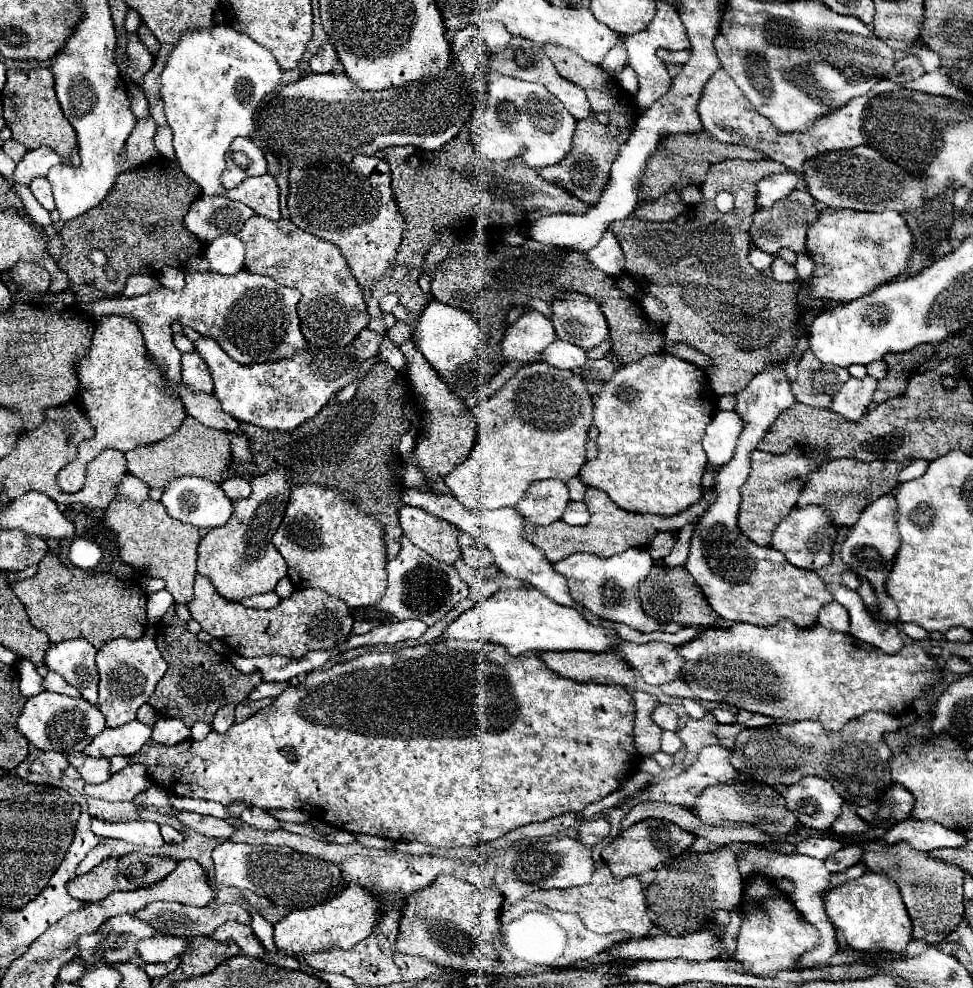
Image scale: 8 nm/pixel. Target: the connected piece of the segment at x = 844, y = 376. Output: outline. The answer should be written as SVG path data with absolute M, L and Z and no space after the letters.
M824 364L820 370L812 372L812 386L824 394L836 394L848 378L850 374L846 368Z

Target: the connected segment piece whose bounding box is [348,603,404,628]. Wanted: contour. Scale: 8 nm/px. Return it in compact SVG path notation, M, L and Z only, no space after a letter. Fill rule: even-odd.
M378 603L374 606L348 609L350 610L350 615L354 620L369 620L373 622L373 628L389 622L404 621L396 620L396 618L394 618L392 614L388 614L388 612L382 612L382 610L378 608Z

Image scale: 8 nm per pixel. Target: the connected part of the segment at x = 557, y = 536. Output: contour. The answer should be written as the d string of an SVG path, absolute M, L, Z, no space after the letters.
M594 486L586 492L584 502L586 502L590 516L592 516L590 524L570 526L570 524L558 520L548 526L534 526L528 520L524 520L524 538L528 538L530 544L540 548L544 552L546 560L552 564L560 562L560 558L566 558L576 552L590 552L600 558L608 558L608 556L620 554L628 548L646 548L656 534L668 532L668 530L680 530L682 526L692 524L696 518L700 518L706 512L706 502L704 502L704 498L700 498L698 504L690 506L688 510L684 510L682 514L672 516L672 518L652 516L652 514L634 514L634 512L626 512L626 510L618 508L600 488L594 488Z

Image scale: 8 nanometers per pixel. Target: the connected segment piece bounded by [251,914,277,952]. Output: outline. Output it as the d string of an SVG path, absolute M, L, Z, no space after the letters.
M253 914L251 927L254 934L267 951L277 952L273 939L274 930L270 923L268 923L262 916Z

